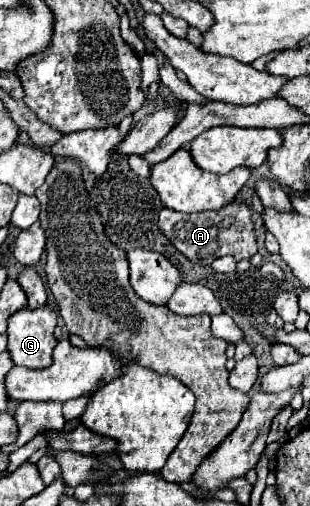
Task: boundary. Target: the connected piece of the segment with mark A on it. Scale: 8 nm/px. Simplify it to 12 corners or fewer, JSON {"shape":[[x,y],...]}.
{"shape":[[244,202],[216,212],[164,208],[162,234],[194,264],[258,252]]}

